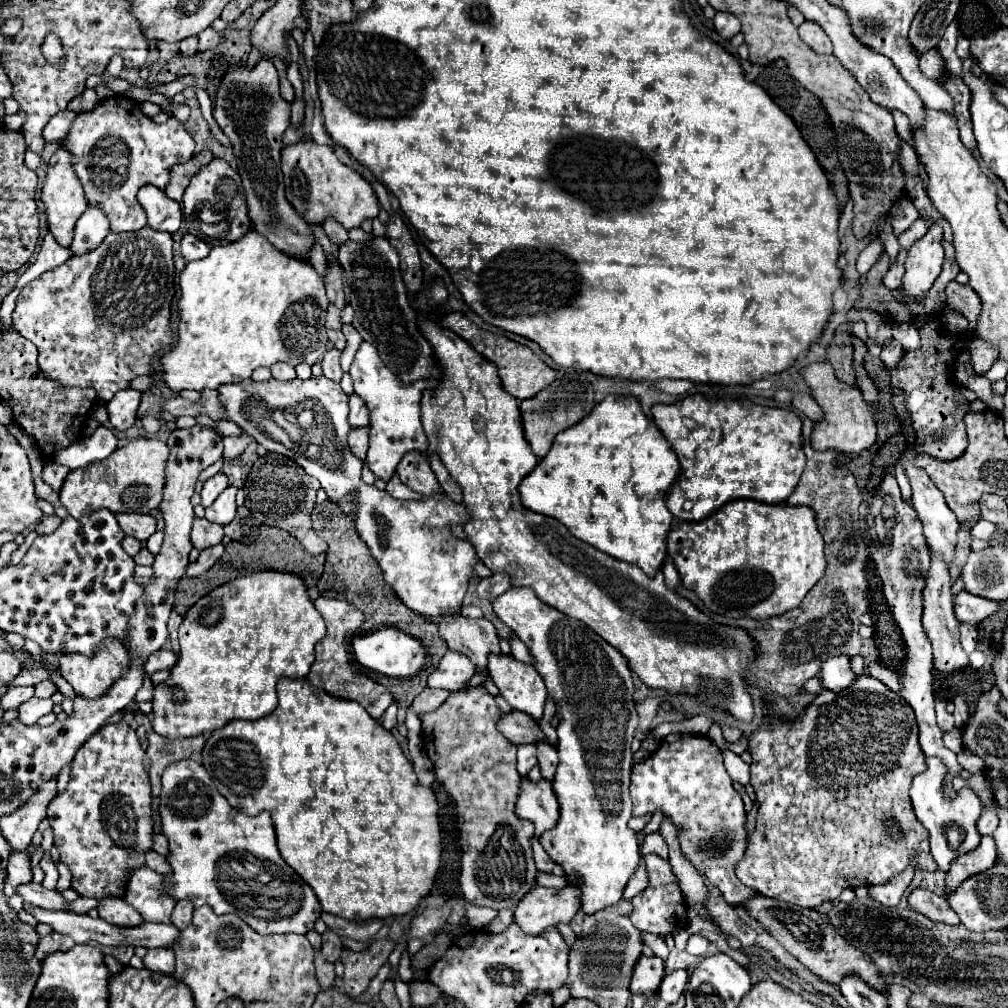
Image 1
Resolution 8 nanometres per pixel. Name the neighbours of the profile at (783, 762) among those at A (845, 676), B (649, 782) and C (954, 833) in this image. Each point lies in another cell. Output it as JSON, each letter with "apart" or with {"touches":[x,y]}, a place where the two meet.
{"A":{"touches":[842,690]},"B":{"touches":[738,862]},"C":{"touches":[916,814]}}

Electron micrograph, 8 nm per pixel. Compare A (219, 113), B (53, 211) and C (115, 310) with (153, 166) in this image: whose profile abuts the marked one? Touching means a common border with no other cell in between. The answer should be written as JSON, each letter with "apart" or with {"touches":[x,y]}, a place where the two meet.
{"A":"apart","B":{"touches":[76,174]},"C":{"touches":[128,230]}}

